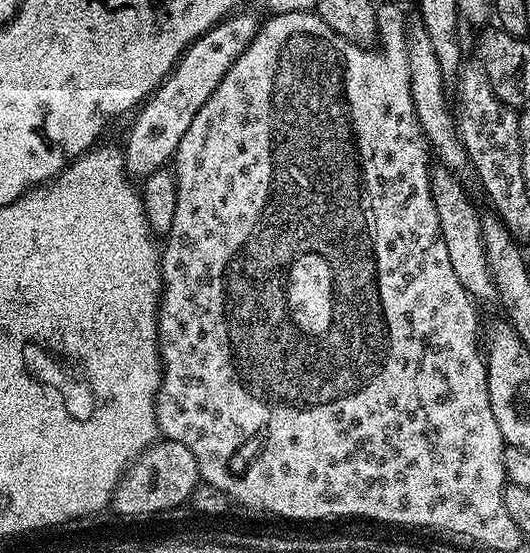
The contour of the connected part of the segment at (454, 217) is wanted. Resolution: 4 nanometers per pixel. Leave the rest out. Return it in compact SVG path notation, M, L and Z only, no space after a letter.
M437 167L429 174L431 183L431 195L435 199L435 212L439 215L439 231L443 231L443 243L447 243L447 256L451 258L451 267L455 270L455 275L459 283L469 292L474 302L497 301L497 285L491 279L491 271L487 263L487 255L483 247L483 235L481 234L481 217L479 212L473 207L473 201L465 194L466 186L449 169Z

